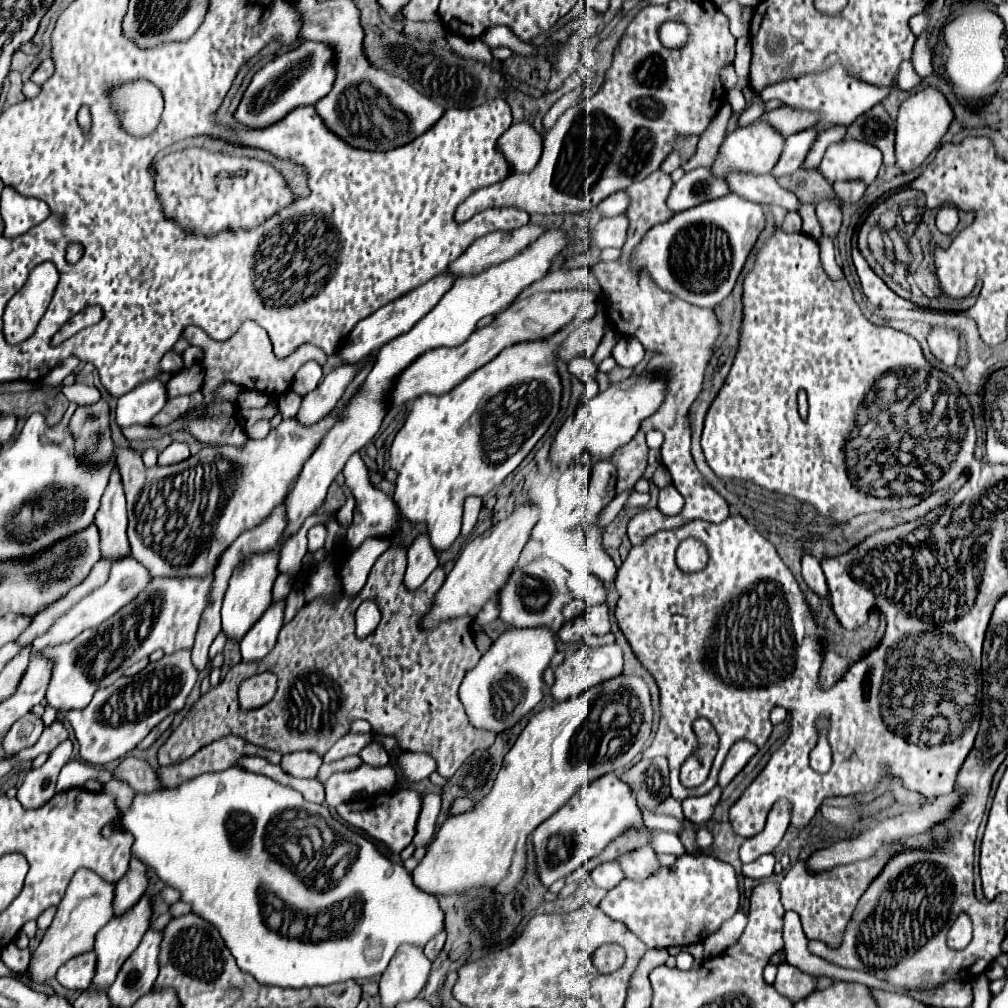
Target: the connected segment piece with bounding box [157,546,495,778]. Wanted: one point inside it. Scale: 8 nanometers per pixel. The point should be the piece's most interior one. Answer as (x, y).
(403, 679)

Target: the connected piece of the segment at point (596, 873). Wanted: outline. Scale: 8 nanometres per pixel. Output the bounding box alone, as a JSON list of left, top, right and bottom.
[591,862,625,890]

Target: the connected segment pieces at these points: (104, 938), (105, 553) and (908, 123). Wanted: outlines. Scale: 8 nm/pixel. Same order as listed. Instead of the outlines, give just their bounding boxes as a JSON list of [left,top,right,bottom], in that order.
[[93,894,153,988],[95,468,129,562],[895,86,953,172]]

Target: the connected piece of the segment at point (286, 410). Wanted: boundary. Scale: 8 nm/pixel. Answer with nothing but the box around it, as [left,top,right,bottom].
[277,390,301,420]

